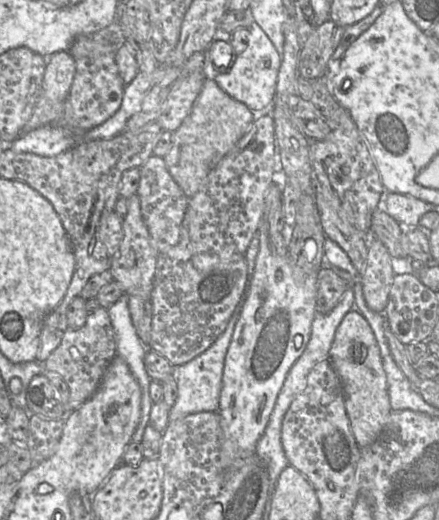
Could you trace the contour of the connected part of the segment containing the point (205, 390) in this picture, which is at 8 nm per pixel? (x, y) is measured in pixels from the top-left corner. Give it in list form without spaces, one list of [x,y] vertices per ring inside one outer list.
[[[243,295],[235,308],[226,329],[207,350],[189,362],[176,367],[178,396],[175,404],[170,407],[169,422],[179,420],[192,413],[203,411],[218,412],[225,357],[245,299],[246,297]]]

